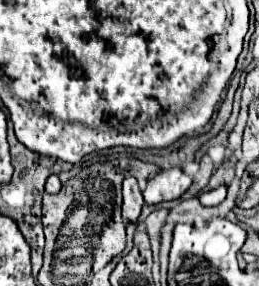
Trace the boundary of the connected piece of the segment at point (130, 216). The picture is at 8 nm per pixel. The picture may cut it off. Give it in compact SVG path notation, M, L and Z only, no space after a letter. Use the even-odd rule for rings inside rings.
M128 176L124 180L124 204L122 204L122 218L126 222L136 222L138 216L140 216L140 210L142 210L142 204L144 204L144 198L142 198L142 192L138 188L138 182L136 178Z

